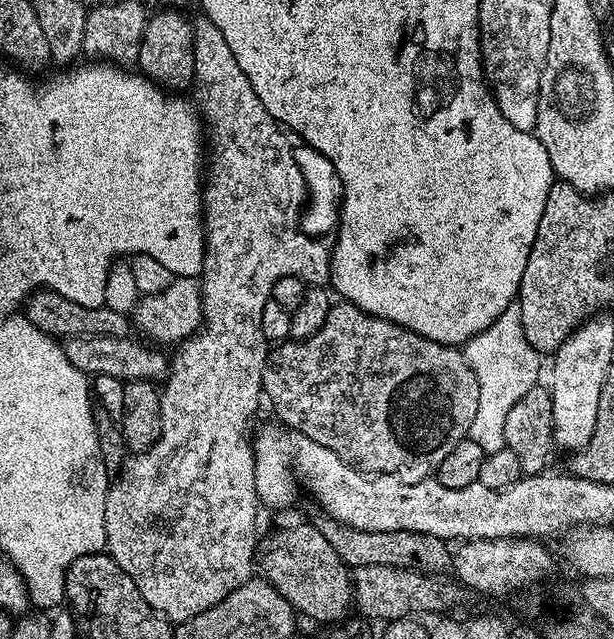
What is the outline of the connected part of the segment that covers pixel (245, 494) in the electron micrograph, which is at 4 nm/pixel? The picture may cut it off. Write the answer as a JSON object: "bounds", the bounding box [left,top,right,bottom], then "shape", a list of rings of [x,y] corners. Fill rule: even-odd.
{"bounds":[105,16,331,623],"shape":[[[200,16],[194,22],[193,51],[195,52],[195,79],[194,88],[199,88],[199,101],[197,108],[205,126],[205,145],[209,150],[209,160],[205,165],[205,184],[203,186],[203,227],[205,230],[205,252],[203,255],[203,271],[201,284],[203,287],[203,323],[198,333],[188,337],[174,350],[169,361],[167,380],[162,386],[159,398],[161,399],[161,435],[153,447],[145,453],[135,453],[128,456],[119,475],[110,482],[105,503],[105,535],[107,536],[106,552],[111,558],[137,582],[137,589],[161,617],[172,623],[182,623],[209,611],[221,599],[225,599],[237,587],[246,581],[252,580],[251,568],[257,565],[257,549],[255,553],[255,524],[259,521],[261,502],[255,486],[255,450],[249,430],[252,428],[251,416],[259,409],[259,397],[264,396],[263,372],[267,369],[269,360],[269,342],[261,331],[261,311],[265,311],[265,303],[271,300],[273,283],[282,277],[296,277],[307,282],[311,287],[323,287],[331,280],[331,259],[328,246],[323,246],[322,240],[306,237],[300,229],[300,217],[305,210],[308,200],[305,179],[302,178],[301,169],[294,158],[293,142],[285,132],[284,126],[265,111],[265,103],[257,99],[257,91],[253,91],[253,83],[245,81],[245,71],[241,71],[237,59],[233,59],[233,51],[229,51],[229,43],[225,43],[225,35],[213,27],[207,17]]]}

